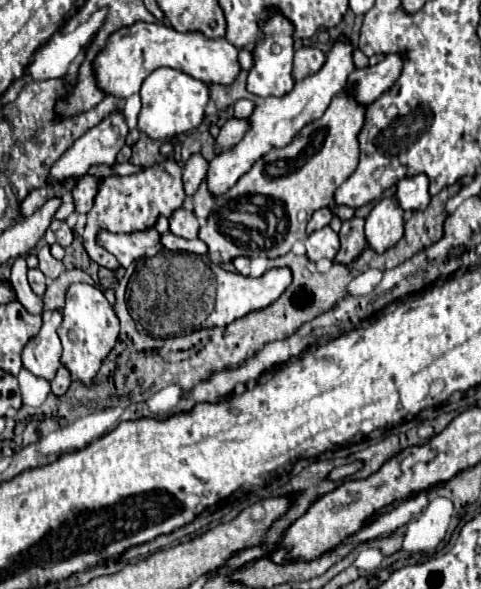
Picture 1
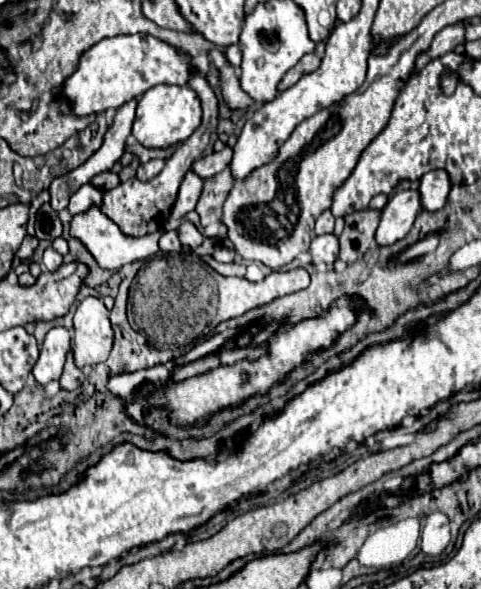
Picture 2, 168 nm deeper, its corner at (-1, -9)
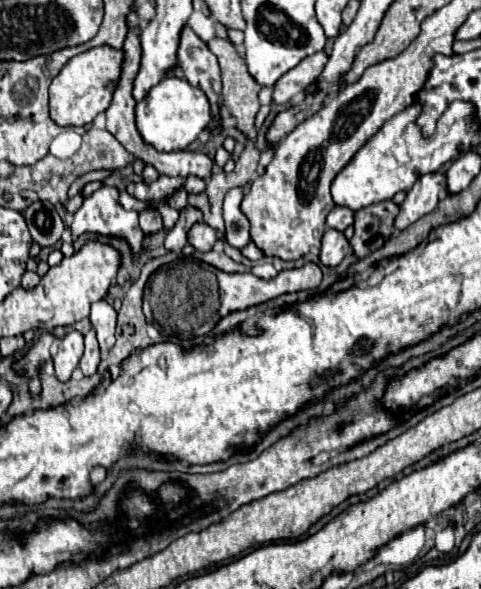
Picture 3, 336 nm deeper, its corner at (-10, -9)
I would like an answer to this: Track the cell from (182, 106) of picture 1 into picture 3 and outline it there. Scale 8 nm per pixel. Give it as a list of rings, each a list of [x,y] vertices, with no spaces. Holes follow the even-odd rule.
[[[165,76],[135,106],[135,124],[141,138],[145,140],[145,144],[151,144],[159,152],[185,150],[191,142],[197,140],[199,132],[207,128],[209,122],[211,122],[211,108],[207,96],[199,88],[191,86],[185,78],[177,76]]]

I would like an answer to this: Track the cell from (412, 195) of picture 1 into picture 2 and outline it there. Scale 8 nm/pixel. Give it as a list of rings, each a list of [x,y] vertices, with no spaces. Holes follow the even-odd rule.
[[[432,170],[420,178],[420,204],[426,212],[436,212],[444,206],[452,184],[444,170]]]

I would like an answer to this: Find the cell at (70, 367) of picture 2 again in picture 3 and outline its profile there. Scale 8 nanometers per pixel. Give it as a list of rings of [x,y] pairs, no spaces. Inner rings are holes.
[[[91,330],[87,336],[85,336],[85,354],[79,362],[79,368],[85,376],[91,376],[97,372],[97,366],[99,366],[99,360],[101,360],[101,352],[99,352],[99,344],[97,344],[97,338],[95,338],[95,332]]]

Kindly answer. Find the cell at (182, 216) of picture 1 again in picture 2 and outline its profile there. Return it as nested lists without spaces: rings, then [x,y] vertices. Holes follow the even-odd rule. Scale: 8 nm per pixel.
[[[184,220],[182,224],[180,224],[180,228],[178,228],[178,236],[180,236],[180,242],[184,244],[184,246],[188,246],[188,248],[198,248],[200,244],[202,244],[202,234],[198,232],[198,228],[192,224],[192,222],[188,222],[188,220]]]

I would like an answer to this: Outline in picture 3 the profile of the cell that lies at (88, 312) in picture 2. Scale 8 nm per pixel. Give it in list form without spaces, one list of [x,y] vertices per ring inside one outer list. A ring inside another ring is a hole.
[[[99,300],[91,306],[91,316],[89,318],[95,326],[97,340],[99,340],[99,346],[101,346],[101,354],[105,356],[115,344],[115,318],[117,318],[117,312],[113,310],[113,306],[107,300]]]

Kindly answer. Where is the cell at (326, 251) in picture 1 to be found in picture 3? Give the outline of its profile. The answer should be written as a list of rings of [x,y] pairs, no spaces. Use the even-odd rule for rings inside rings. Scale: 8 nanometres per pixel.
[[[329,228],[323,236],[323,246],[321,246],[319,258],[325,266],[337,266],[345,258],[347,248],[349,248],[349,242],[347,242],[345,234]]]

